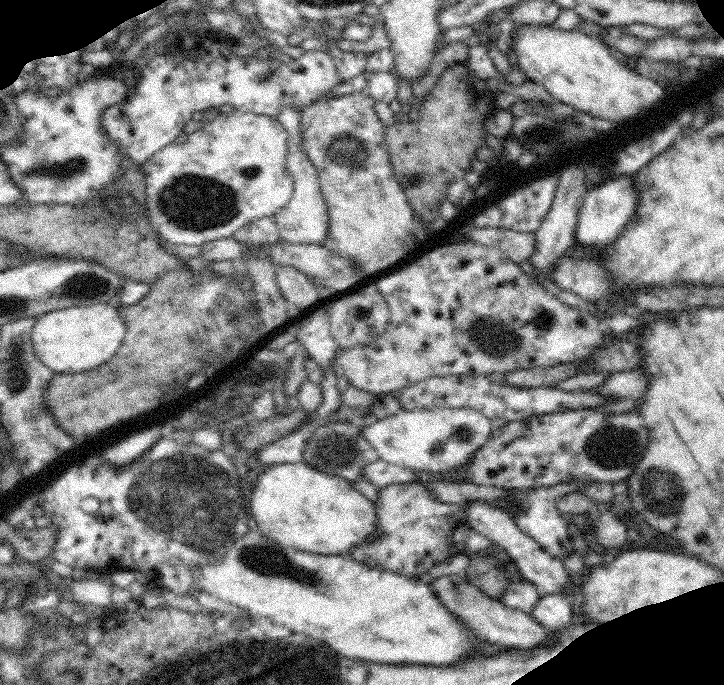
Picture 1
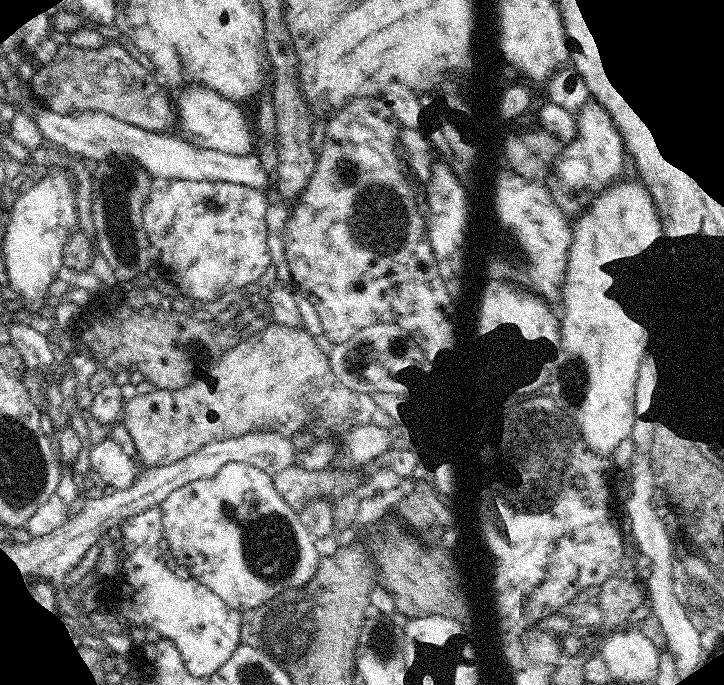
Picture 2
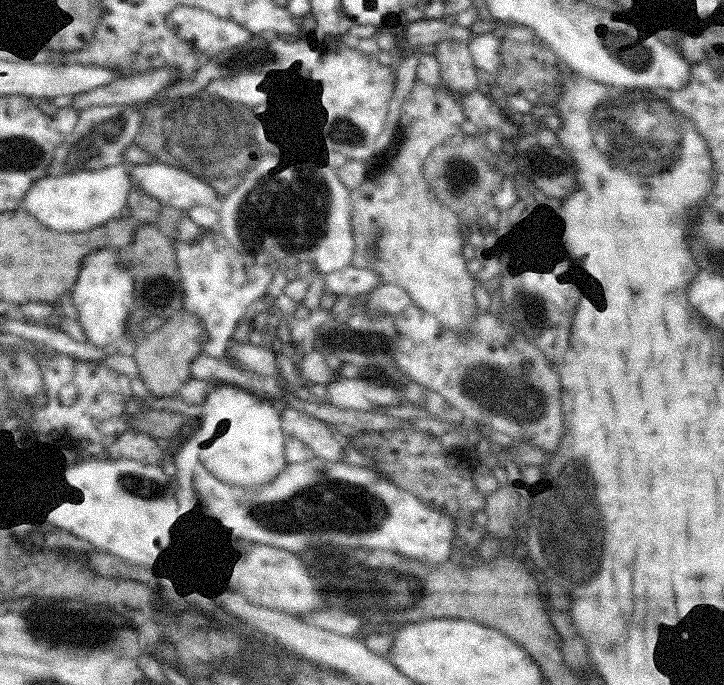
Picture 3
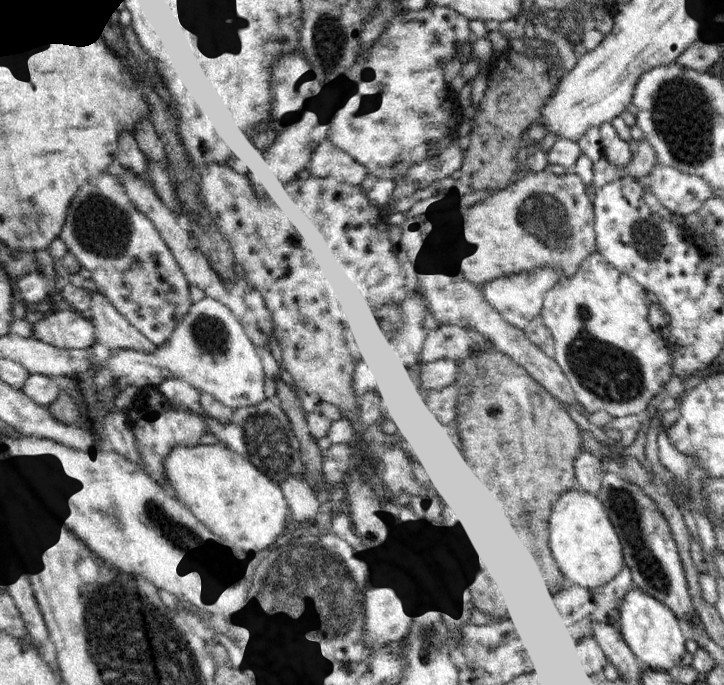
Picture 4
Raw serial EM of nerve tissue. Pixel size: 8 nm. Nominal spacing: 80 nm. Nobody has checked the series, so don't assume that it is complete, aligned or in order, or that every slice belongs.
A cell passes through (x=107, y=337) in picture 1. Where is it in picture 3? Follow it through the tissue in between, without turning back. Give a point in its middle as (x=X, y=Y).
(x=72, y=203)

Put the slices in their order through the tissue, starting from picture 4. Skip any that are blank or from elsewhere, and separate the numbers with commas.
4, 1, 2, 3

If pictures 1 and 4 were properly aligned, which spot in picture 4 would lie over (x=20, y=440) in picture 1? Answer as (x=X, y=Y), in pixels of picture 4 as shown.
(x=513, y=672)

